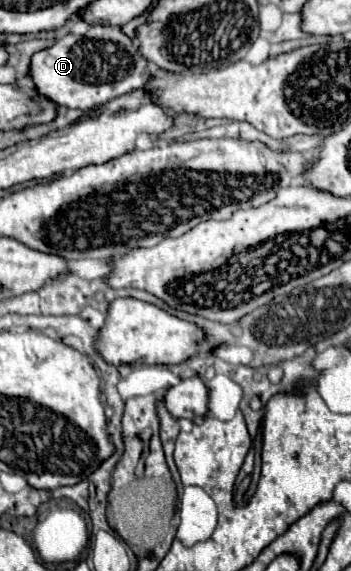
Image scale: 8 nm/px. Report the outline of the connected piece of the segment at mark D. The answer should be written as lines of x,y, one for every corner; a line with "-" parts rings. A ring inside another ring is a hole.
93,25
85,35
65,35
47,51
35,53
29,75
37,91
47,99
63,107
89,111
145,87
151,73
147,59
119,27

